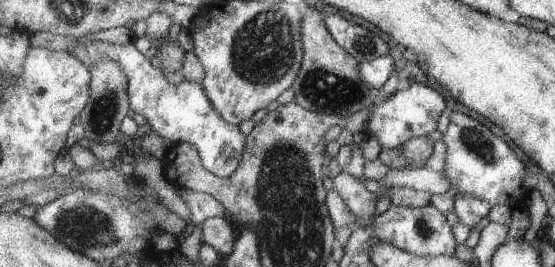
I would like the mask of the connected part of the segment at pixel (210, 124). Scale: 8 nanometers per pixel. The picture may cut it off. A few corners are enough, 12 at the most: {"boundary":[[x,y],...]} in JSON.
{"boundary":[[79,41],[91,70],[120,63],[130,107],[171,144],[194,144],[222,177],[246,138],[203,85],[175,85],[132,43]]}

